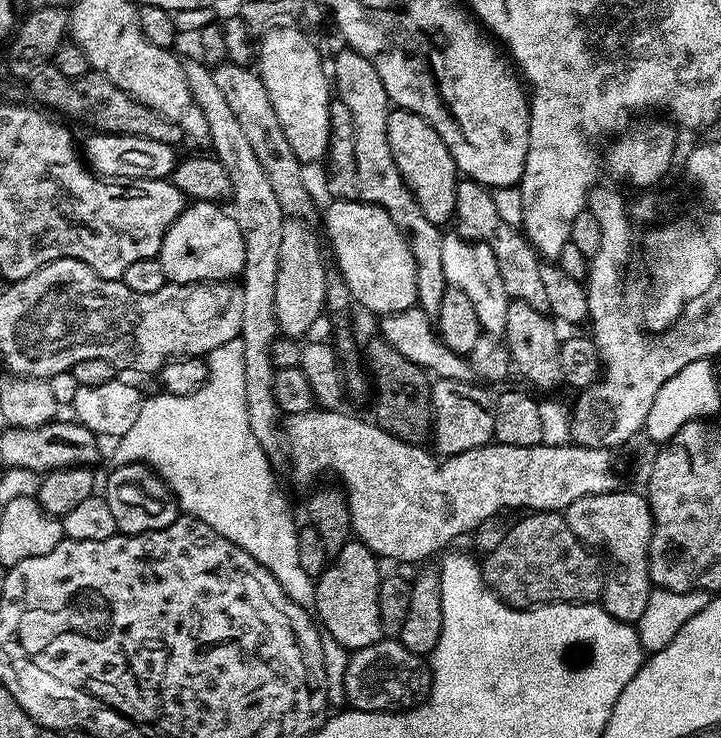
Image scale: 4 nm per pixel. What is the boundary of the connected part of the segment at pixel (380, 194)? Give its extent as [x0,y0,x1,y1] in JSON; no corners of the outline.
[330,46,450,318]

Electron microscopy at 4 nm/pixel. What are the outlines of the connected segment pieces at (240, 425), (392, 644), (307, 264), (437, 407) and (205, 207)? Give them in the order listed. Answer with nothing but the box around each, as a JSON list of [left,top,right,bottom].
[[116,338,316,610],[344,638,432,712],[274,218,325,338],[430,378,494,458],[158,202,244,284]]

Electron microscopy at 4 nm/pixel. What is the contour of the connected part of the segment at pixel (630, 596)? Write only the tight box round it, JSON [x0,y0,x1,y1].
[566,492,654,624]

